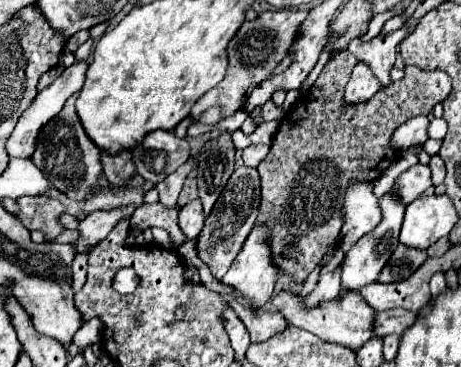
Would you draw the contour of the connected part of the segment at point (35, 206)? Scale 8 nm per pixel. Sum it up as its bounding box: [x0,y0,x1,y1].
[16,196,66,242]

